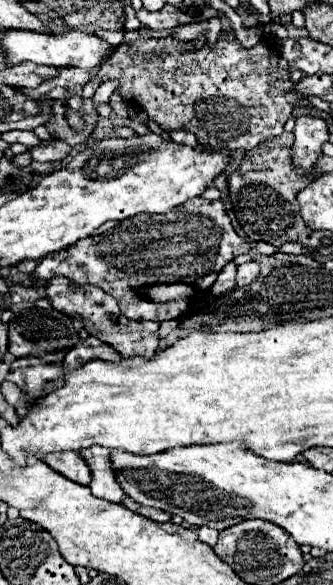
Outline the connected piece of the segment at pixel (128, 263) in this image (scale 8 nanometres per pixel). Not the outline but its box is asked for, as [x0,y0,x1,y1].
[33,198,249,320]

